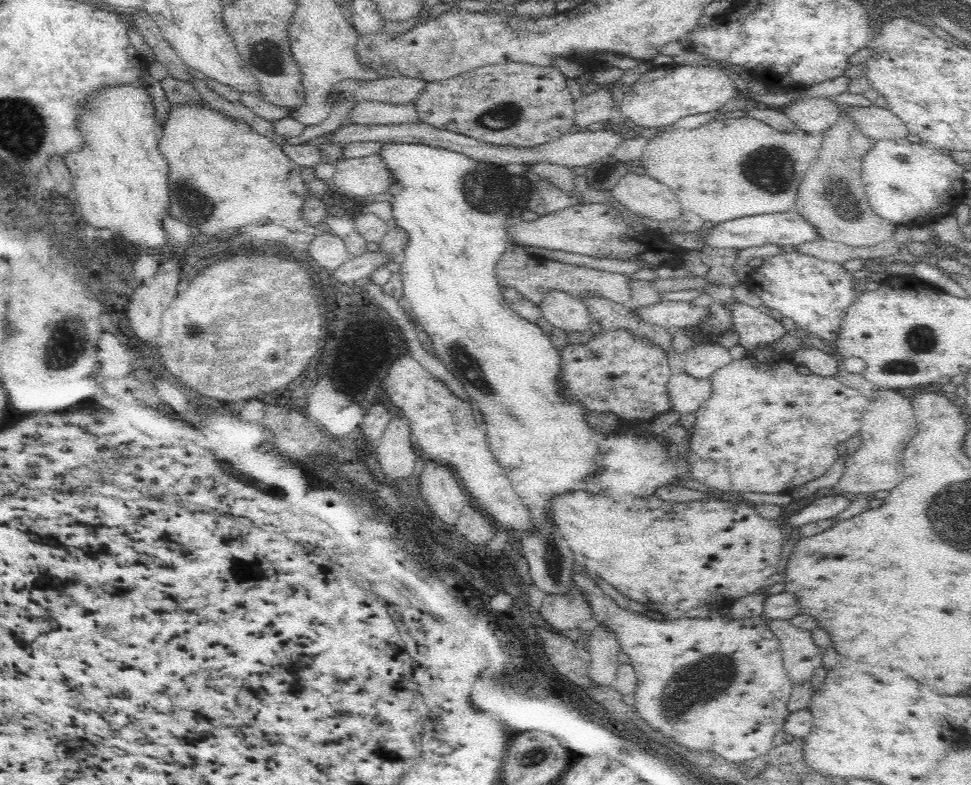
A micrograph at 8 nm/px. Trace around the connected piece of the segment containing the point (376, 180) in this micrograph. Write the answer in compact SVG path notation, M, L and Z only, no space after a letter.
M378 153L361 158L342 158L336 163L333 181L342 194L365 199L386 192L394 184L391 170Z

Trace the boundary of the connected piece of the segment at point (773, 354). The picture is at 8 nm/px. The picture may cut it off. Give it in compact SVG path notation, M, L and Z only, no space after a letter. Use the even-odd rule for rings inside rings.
M738 299L731 305L731 312L739 344L746 348L746 354L711 374L712 394L693 412L696 420L689 430L690 448L685 459L691 464L689 471L693 480L722 494L784 494L825 474L839 456L838 444L860 430L869 400L833 376L798 373L788 354L777 352L771 346L787 332L780 321Z

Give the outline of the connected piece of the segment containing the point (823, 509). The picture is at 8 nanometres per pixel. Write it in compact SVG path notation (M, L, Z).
M816 496L813 502L804 506L804 508L800 508L795 514L788 516L787 524L798 528L811 522L832 519L848 509L849 504L850 500L845 496Z

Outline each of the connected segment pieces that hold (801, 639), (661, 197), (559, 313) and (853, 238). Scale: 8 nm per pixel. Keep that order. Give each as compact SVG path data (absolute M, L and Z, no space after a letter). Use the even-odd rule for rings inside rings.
M771 619L768 628L780 641L783 665L793 684L808 682L816 668L823 665L822 648L814 644L811 632L791 625L790 621Z
M628 172L610 194L630 212L651 220L676 220L684 211L671 188L646 174Z
M555 288L548 290L544 295L542 303L538 306L541 316L548 320L553 328L560 328L566 333L584 332L590 328L591 316L582 300Z
M845 109L836 124L832 124L823 134L824 142L819 158L808 167L796 194L795 211L810 223L824 240L862 248L893 238L898 224L872 212L861 179L862 156L866 156L876 142L864 136Z

